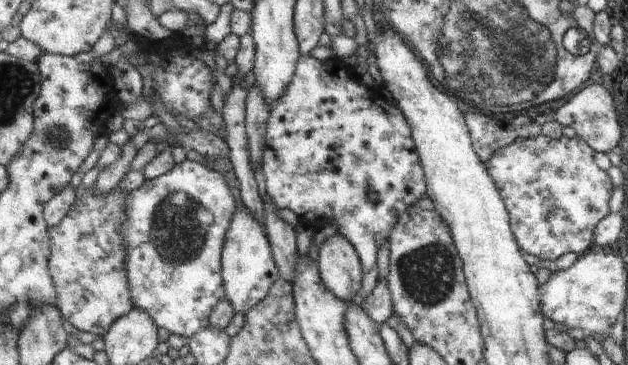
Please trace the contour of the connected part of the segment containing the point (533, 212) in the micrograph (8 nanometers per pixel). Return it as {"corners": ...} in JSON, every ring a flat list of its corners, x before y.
{"corners":[[543,134,534,139,518,137,515,143,498,149,487,166,511,215,512,232,526,254,540,260,558,261,571,252,581,255,593,245,594,227,608,215,608,197,612,185,605,171,598,169,594,163,591,147,582,139,575,135,556,140]]}

